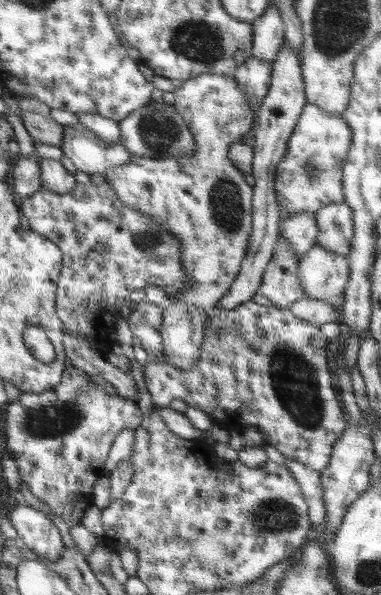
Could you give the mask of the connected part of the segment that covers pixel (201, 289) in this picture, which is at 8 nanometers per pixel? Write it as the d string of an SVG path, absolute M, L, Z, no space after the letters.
M200 74L195 78L188 78L173 91L173 108L187 123L197 148L194 148L191 154L181 157L151 159L133 155L131 162L117 166L115 170L109 170L104 177L125 206L146 214L156 224L163 226L165 231L169 231L175 239L179 239L181 268L190 278L190 285L171 295L170 302L198 306L205 310L213 309L235 282L252 234L253 187L246 182L245 175L230 160L229 148L236 142L243 144L243 139L253 132L261 105L249 105L247 93L238 85L233 74Z

